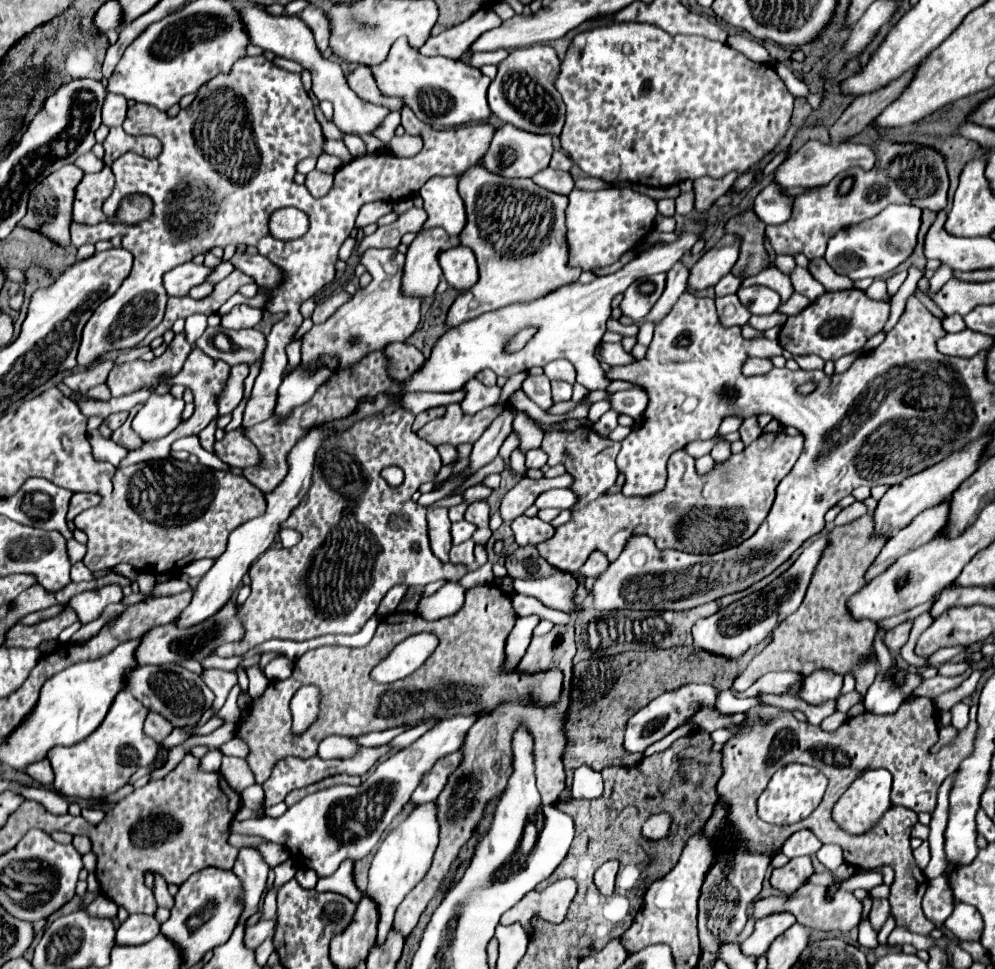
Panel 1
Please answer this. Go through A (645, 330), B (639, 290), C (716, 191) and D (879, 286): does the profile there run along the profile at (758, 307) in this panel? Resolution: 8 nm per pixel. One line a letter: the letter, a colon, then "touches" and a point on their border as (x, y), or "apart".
A: apart
B: apart
C: apart
D: apart

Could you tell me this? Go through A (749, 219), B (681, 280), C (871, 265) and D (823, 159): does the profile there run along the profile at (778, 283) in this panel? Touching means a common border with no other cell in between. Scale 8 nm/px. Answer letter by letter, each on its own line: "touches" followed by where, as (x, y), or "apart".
A: touches (759, 272)
B: apart
C: apart
D: apart

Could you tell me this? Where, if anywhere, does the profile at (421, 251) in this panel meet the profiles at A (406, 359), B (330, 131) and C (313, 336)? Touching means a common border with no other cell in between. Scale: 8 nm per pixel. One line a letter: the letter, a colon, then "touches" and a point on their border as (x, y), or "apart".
A: apart
B: apart
C: touches (402, 282)

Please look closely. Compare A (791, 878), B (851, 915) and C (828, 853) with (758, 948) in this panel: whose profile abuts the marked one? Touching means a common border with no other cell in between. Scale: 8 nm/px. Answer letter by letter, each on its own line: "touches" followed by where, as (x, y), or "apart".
A: apart
B: touches (780, 912)
C: apart

